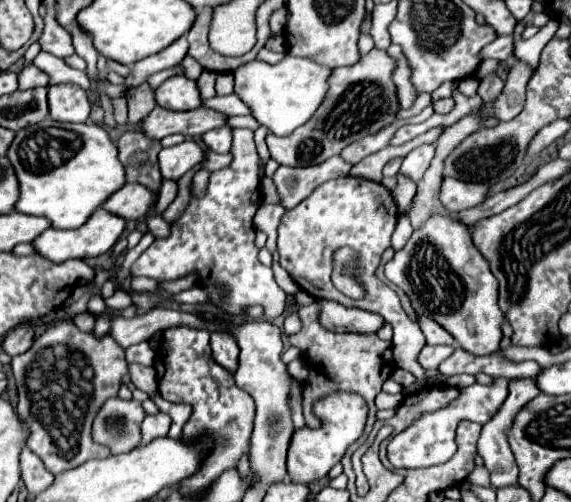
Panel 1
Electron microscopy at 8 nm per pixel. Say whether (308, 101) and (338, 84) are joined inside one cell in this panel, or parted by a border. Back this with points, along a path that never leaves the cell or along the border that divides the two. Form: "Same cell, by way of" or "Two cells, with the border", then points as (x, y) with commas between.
Two cells, with the border (288, 135), (312, 119), (317, 108), (320, 108), (329, 91), (329, 78), (333, 73), (333, 69)

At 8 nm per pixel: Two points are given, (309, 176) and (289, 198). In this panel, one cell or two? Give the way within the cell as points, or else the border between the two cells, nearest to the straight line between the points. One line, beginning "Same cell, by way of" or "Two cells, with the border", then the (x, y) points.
Same cell, by way of (299, 191)

